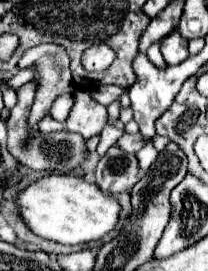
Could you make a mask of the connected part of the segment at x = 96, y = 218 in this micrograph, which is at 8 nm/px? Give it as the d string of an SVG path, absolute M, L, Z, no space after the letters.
M66 173L44 175L28 187L20 189L16 193L16 207L18 215L34 235L64 245L80 245L102 239L114 229L120 213L120 205L112 195L102 193L94 183L82 177Z

